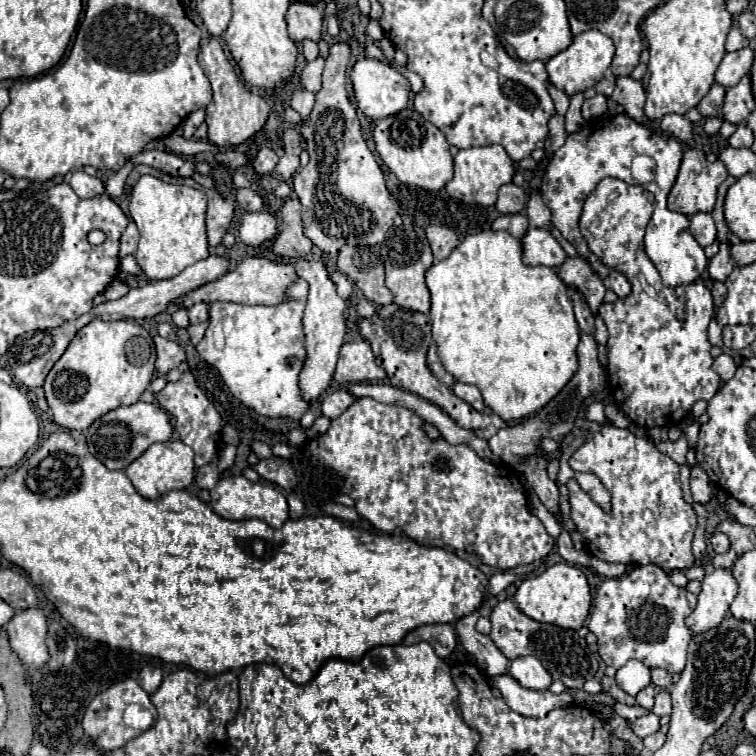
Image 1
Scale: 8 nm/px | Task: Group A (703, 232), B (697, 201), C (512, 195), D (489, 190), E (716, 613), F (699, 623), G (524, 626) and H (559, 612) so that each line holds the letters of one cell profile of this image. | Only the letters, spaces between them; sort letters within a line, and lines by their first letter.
A
B
C
D
E F
G
H

